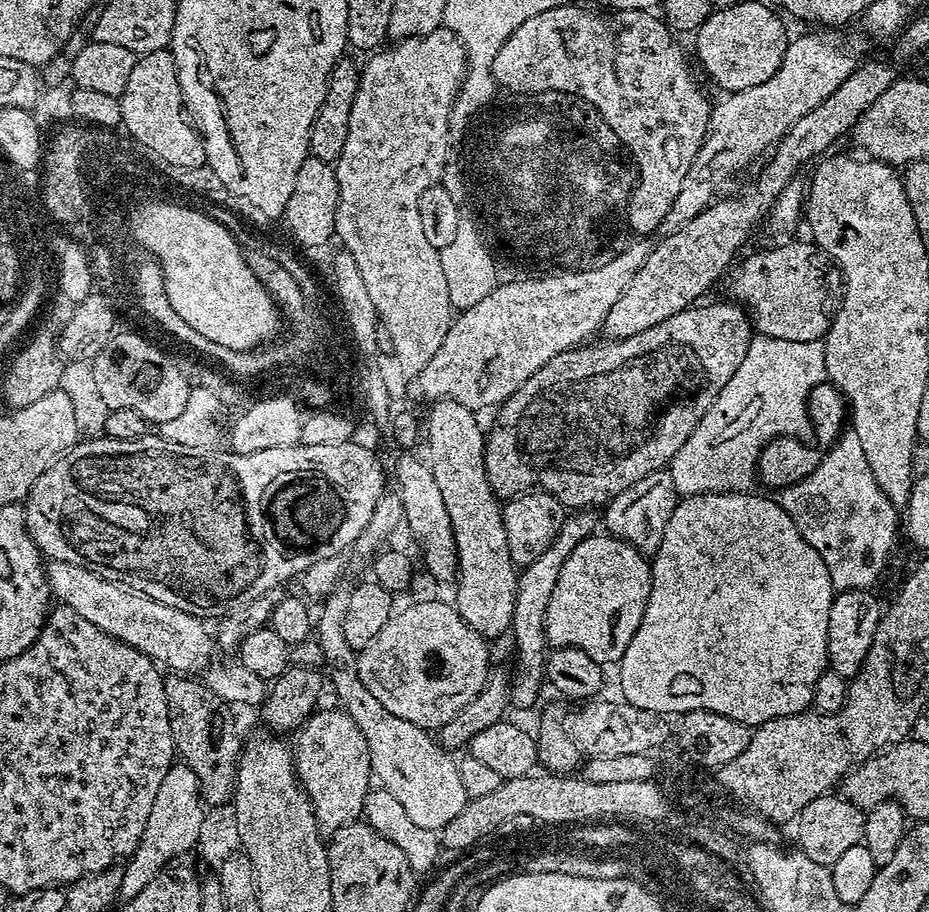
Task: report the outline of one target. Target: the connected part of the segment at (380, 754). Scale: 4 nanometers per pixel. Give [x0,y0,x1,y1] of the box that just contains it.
[314,589,469,833]

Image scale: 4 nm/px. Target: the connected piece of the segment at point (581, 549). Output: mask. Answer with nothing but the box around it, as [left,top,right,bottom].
[542,534,650,657]

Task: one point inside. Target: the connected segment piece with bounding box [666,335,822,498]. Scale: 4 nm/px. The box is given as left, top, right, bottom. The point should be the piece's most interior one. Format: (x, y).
(765, 397)

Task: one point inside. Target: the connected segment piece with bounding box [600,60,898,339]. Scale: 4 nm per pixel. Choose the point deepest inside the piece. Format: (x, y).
(683, 265)

